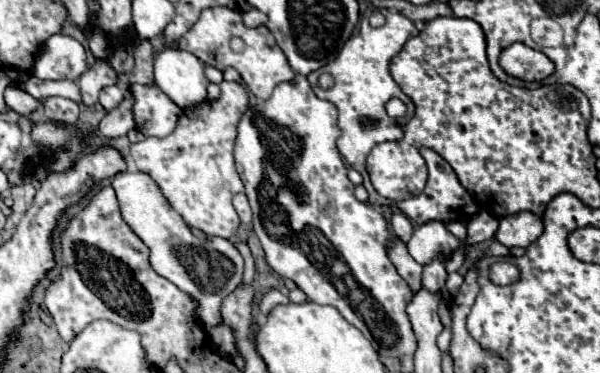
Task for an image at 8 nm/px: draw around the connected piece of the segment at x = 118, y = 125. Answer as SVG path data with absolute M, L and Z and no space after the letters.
M125 91L125 101L115 111L109 111L93 129L93 133L105 139L115 139L115 137L127 135L133 127L135 127L135 121L131 115L131 95L129 91Z

